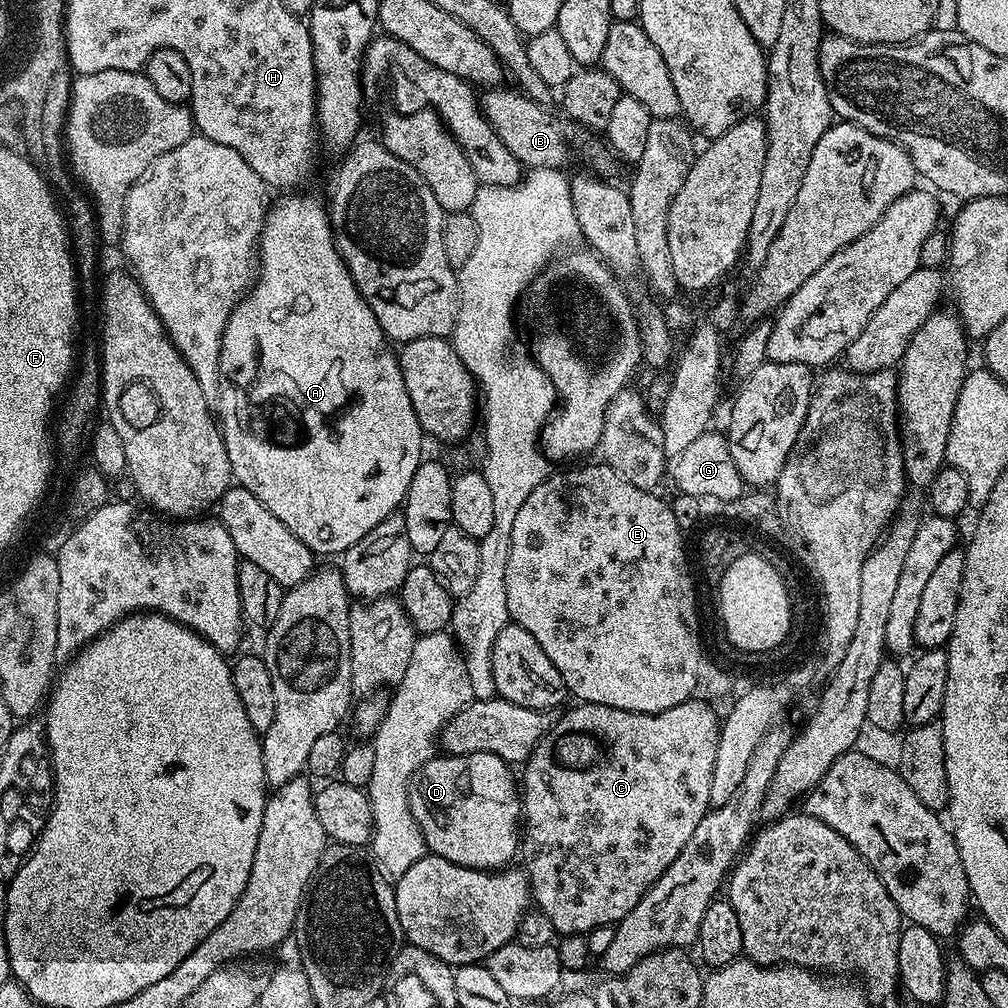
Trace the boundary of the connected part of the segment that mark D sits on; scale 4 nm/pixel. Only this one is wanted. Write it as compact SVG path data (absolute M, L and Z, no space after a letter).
M437 754L432 759L425 762L415 774L412 775L412 781L408 787L408 797L410 798L410 810L418 822L418 826L424 835L424 843L427 851L434 856L441 856L452 863L461 864L466 868L477 868L487 870L499 870L513 862L512 855L517 855L518 845L522 840L522 792L518 787L518 780L512 777L513 769L498 754L462 754L461 756L450 756L447 754Z

